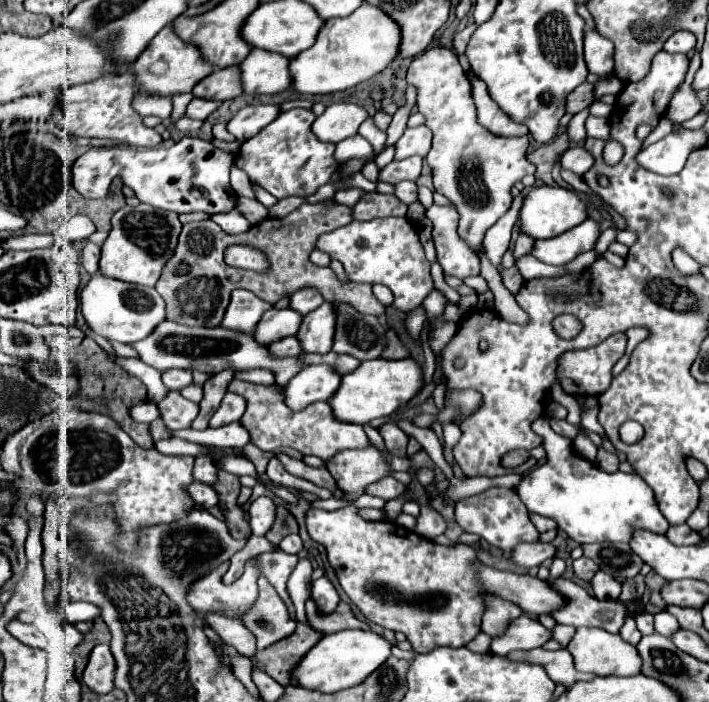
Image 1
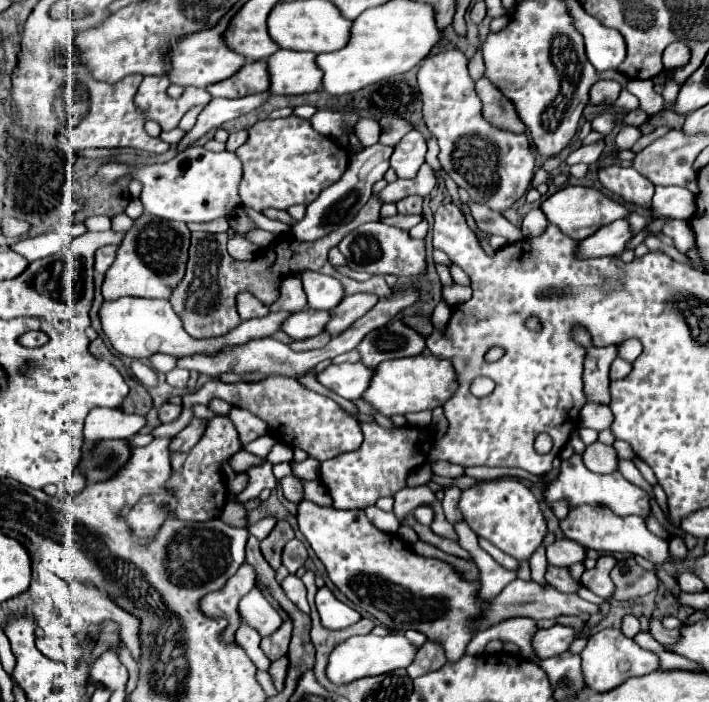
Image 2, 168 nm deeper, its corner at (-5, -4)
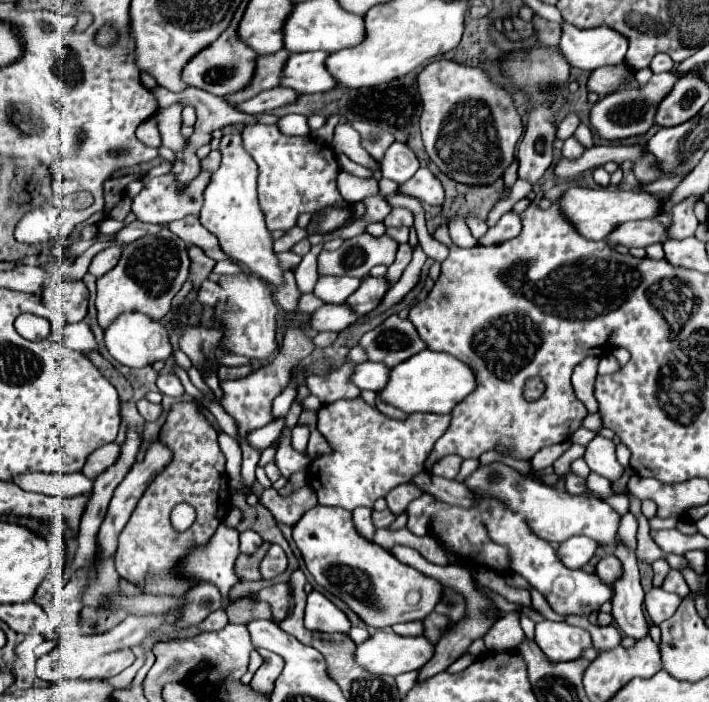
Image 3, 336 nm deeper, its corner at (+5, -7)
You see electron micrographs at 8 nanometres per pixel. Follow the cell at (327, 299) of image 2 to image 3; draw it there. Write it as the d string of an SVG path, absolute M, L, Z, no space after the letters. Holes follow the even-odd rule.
M325 275L317 279L313 295L317 295L323 303L343 303L351 293L357 291L359 285L361 285L361 279L355 279L355 277Z

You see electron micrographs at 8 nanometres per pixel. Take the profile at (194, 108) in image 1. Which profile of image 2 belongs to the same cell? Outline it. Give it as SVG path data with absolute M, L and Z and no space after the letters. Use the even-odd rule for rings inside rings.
M261 92L261 94L251 94L251 96L243 96L243 98L213 98L203 112L197 118L197 124L187 132L187 136L183 138L183 144L177 144L177 152L187 150L189 146L193 146L201 136L205 136L209 130L219 128L221 124L235 120L247 112L257 110L259 106L263 106L267 100L271 98L271 92Z

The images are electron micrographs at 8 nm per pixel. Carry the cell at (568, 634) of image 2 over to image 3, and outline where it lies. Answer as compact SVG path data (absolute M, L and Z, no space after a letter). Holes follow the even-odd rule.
M541 621L537 623L537 645L549 661L573 661L581 657L583 649L591 647L591 635L567 623Z

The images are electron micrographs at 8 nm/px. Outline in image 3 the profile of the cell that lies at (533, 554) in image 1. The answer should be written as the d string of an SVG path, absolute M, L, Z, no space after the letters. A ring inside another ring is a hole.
M571 537L563 541L555 553L557 553L557 559L563 561L565 567L581 569L595 555L597 547L599 545L591 541L589 537Z

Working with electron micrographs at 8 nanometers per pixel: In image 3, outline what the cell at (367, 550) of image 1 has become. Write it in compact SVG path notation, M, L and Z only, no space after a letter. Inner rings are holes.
M315 505L293 525L293 541L313 579L345 601L369 627L385 629L397 623L423 621L441 601L443 585L403 565L381 545L361 537L345 509Z

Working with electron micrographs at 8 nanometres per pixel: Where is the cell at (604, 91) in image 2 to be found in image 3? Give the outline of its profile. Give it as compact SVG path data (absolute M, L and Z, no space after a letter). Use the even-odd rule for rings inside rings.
M625 63L615 65L615 67L601 67L591 73L591 77L587 81L587 91L597 93L599 97L609 95L609 93L617 91L621 87L623 79L629 75L633 75L633 71Z

